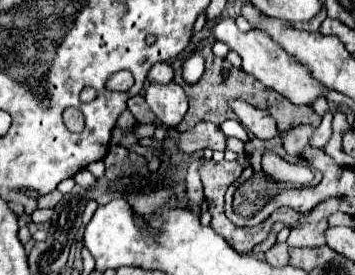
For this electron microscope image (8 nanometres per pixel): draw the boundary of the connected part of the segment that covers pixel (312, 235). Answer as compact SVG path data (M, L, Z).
M323 201L322 205L314 207L308 215L302 215L302 227L292 229L288 237L290 247L320 247L326 243L326 227L330 213L338 211L338 201Z

